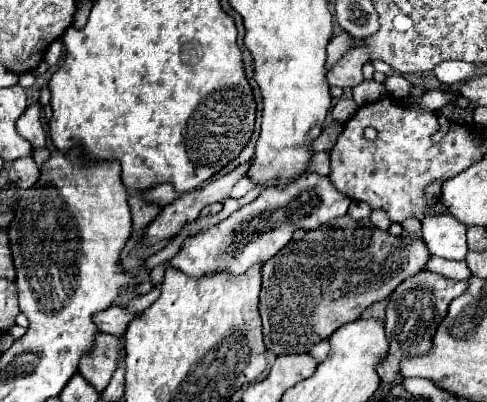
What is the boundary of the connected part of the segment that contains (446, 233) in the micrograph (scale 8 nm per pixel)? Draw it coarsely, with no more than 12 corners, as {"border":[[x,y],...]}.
{"border":[[453,215],[423,219],[423,241],[443,259],[463,261],[467,227]]}

